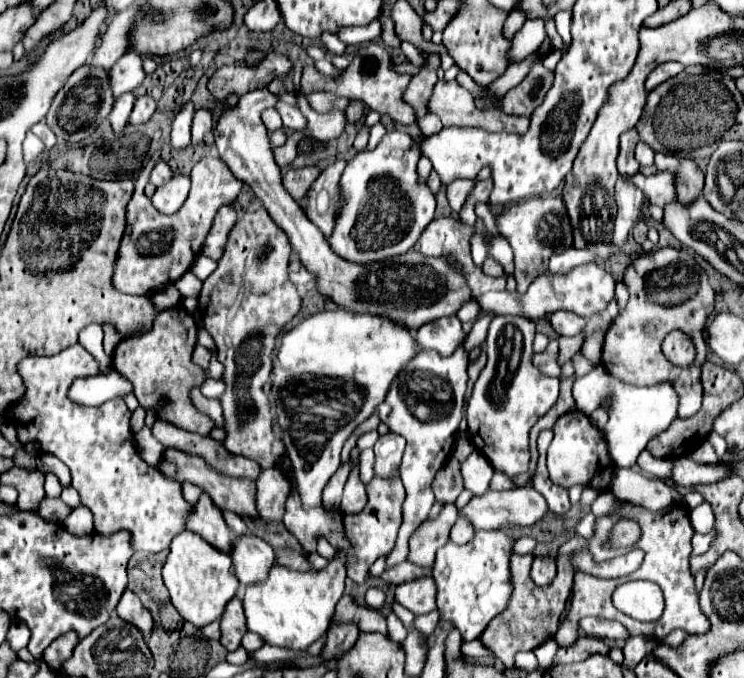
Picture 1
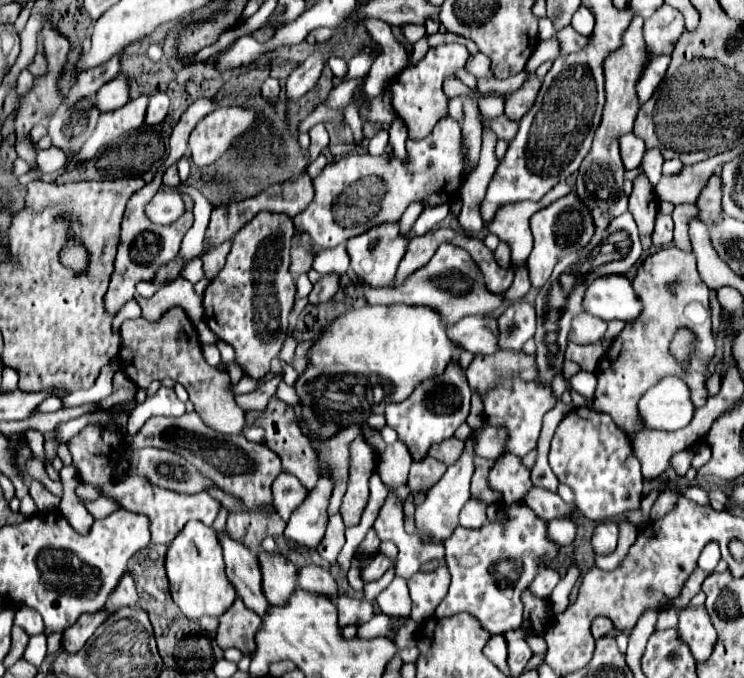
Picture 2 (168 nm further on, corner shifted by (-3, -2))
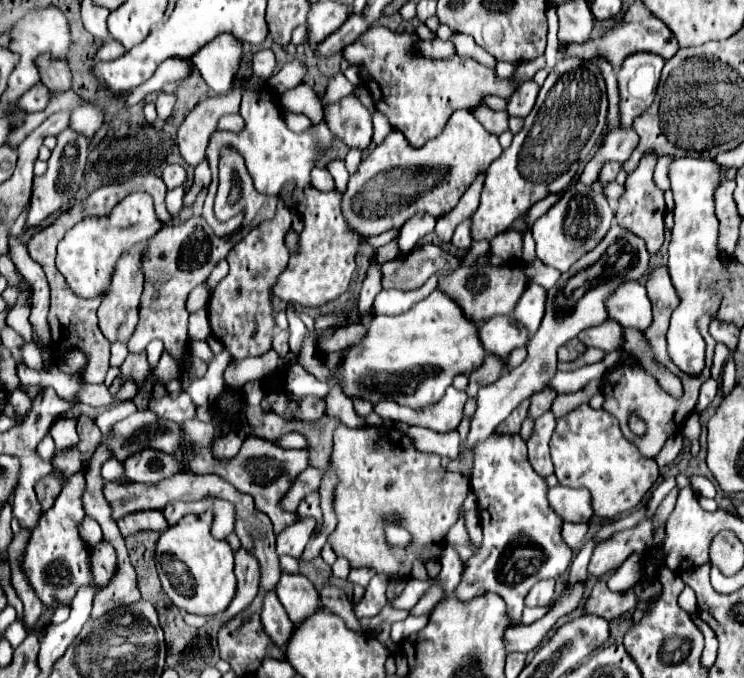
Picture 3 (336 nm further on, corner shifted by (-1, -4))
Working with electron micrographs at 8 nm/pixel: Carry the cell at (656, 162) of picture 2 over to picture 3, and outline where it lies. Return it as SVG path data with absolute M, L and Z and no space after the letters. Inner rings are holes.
M661 156L657 158L657 166L655 166L655 174L653 174L653 182L657 188L661 190L669 190L669 180L667 180L667 166L669 166L671 158L669 156Z

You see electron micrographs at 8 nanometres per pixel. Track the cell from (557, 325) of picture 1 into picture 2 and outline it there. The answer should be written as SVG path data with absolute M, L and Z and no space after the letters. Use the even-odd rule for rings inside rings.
M579 314L579 318L575 318L573 322L573 330L571 330L571 342L575 344L591 344L591 342L599 342L607 332L607 322L591 316L591 314Z

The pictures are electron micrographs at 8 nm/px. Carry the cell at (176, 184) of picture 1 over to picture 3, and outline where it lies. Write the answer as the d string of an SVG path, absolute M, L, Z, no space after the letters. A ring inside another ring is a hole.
M135 192L123 198L107 218L85 218L75 224L57 246L57 270L65 276L69 288L81 298L103 296L109 288L113 266L119 256L135 244L143 244L161 230L161 222L155 214L153 200L145 192Z

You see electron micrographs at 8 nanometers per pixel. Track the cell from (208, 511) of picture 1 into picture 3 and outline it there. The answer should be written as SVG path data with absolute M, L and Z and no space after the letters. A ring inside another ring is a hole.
M267 592L263 598L263 610L261 610L261 622L265 632L273 638L273 642L283 650L285 642L291 636L293 622L289 622L285 608L277 600L275 592Z

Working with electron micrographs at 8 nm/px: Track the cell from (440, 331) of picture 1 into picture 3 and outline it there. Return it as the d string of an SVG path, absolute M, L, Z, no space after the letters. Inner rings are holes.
M493 316L477 324L477 334L483 348L489 354L497 354L501 358L507 358L511 350L525 346L529 340L527 330L523 326L519 328L511 316Z

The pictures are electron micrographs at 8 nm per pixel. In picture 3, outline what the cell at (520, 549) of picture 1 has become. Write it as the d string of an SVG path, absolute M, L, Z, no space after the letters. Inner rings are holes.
M565 522L563 528L561 528L561 536L563 536L563 540L569 548L577 550L585 540L587 528L589 528L587 524L569 524L569 522Z

